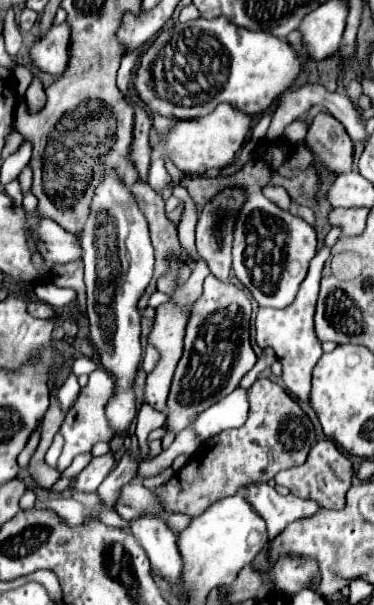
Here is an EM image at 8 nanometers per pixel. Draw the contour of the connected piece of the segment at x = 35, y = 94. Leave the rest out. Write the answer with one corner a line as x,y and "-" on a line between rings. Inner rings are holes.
34,77
32,83
30,83
30,87
28,87
28,91
26,91
26,103
28,103
28,107
40,109
40,105
44,105
44,97
46,97
46,93
44,93
42,81
38,77

